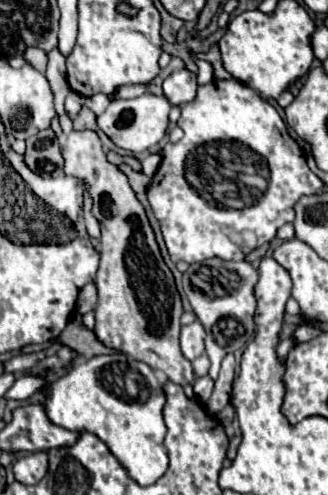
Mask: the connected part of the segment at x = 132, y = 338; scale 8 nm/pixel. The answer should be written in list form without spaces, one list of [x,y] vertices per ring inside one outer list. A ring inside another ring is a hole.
[[[71,131],[63,145],[63,171],[87,185],[93,201],[91,213],[101,225],[101,265],[97,271],[99,303],[95,307],[95,333],[107,347],[119,349],[129,357],[163,371],[177,385],[195,385],[191,361],[179,349],[181,297],[163,257],[145,209],[137,201],[127,177],[107,161],[95,131]]]

